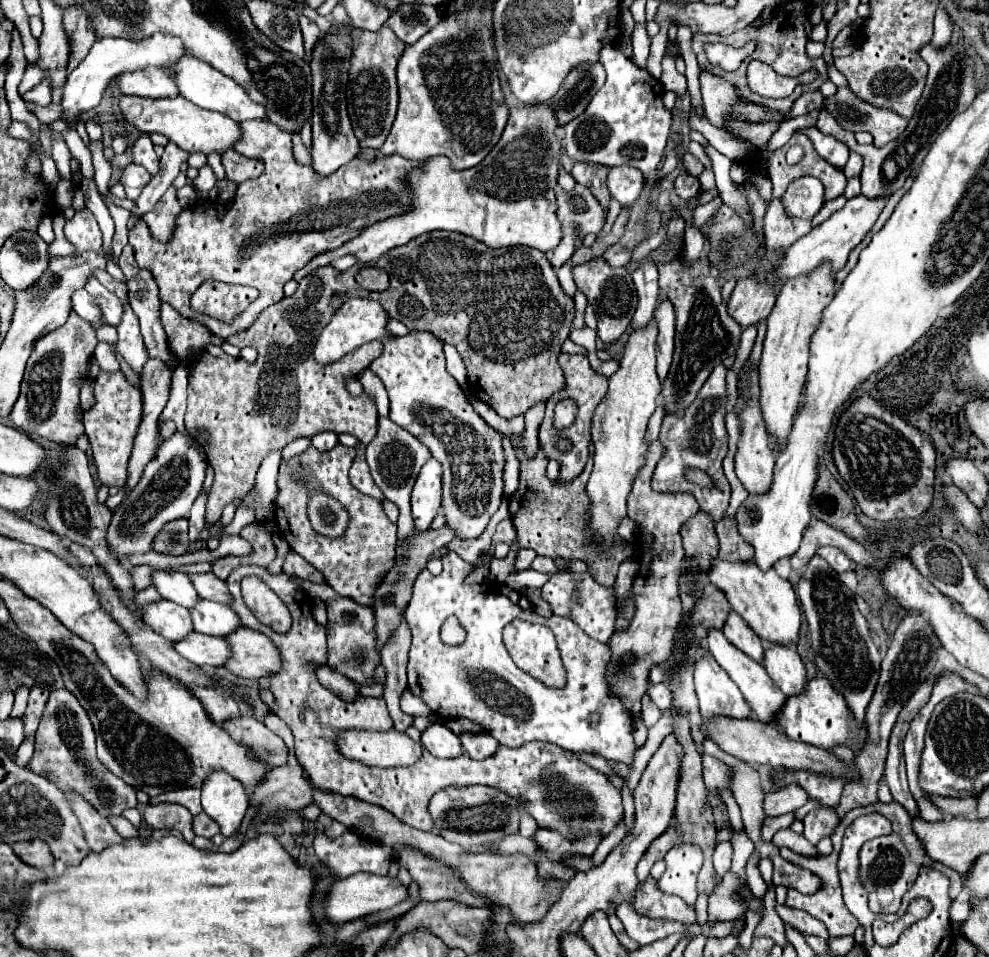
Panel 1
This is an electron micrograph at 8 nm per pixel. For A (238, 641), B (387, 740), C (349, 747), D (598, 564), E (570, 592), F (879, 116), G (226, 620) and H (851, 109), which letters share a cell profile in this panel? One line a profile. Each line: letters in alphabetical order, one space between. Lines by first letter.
A
B C
D
E
F H
G

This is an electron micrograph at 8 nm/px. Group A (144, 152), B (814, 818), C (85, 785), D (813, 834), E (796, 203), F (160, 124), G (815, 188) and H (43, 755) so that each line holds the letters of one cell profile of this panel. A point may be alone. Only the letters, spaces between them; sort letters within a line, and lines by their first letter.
A
B D
C H
E G
F

